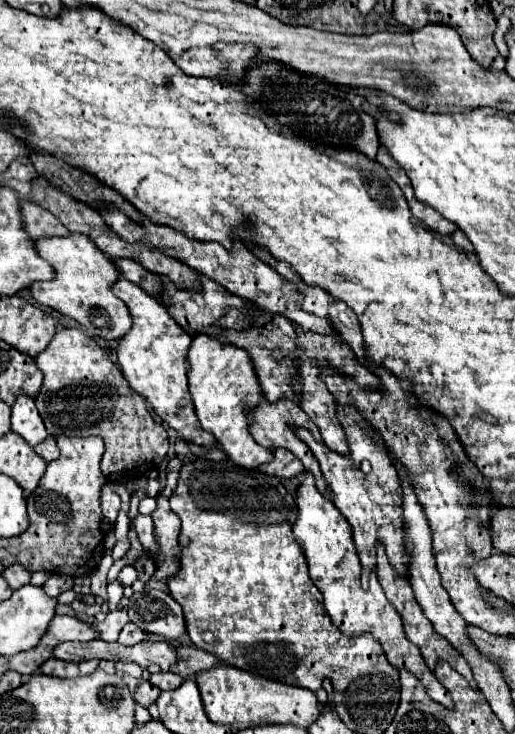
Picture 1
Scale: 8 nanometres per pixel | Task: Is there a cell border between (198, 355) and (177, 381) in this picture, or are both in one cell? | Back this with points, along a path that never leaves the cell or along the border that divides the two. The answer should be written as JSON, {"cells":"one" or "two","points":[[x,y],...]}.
{"cells":"two","points":[[193,335],[188,352],[190,363],[190,371],[188,372],[189,391],[197,417],[199,418],[200,428],[215,436],[216,445]]}

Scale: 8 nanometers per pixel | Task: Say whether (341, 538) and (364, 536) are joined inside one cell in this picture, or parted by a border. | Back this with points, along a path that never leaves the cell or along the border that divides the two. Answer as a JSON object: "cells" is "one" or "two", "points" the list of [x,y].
{"cells":"two","points":[[332,501],[335,507],[345,516],[345,519],[349,521],[350,528],[352,528],[354,544],[363,566],[362,576]]}

